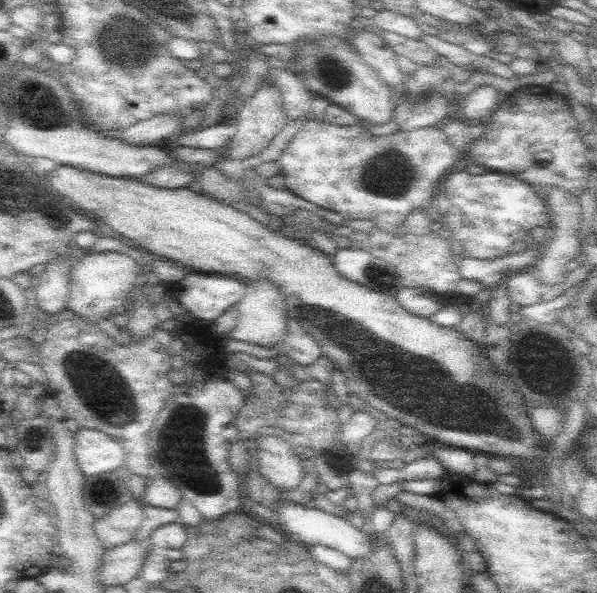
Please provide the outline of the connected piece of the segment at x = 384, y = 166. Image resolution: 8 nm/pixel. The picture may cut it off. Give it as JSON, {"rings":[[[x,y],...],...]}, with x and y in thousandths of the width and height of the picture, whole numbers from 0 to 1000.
{"rings":[[[519,194],[511,199],[511,207],[501,218],[484,238],[482,246],[476,253],[472,263],[467,265],[467,273],[471,278],[471,293],[477,298],[479,315],[486,322],[492,324],[496,329],[526,342],[539,352],[549,352],[549,356],[559,356],[568,359],[580,371],[583,369],[618,369],[626,374],[626,383],[640,388],[640,391],[658,393],[663,390],[677,374],[680,374],[682,366],[693,359],[702,349],[720,349],[725,351],[729,339],[727,315],[739,314],[737,300],[744,298],[747,287],[762,275],[765,268],[781,268],[765,260],[760,253],[760,246],[754,243],[752,234],[747,233],[742,223],[740,212],[727,212],[693,218],[687,224],[673,224],[673,221],[663,221],[663,224],[653,224],[653,228],[640,228],[640,231],[630,231],[623,228],[616,218],[610,218],[606,211],[596,207],[595,211],[583,212],[566,212],[556,207],[548,207],[538,199]]]}

